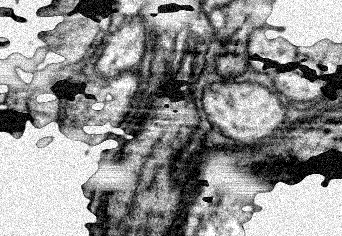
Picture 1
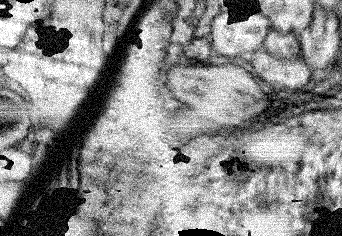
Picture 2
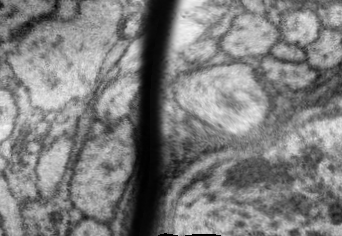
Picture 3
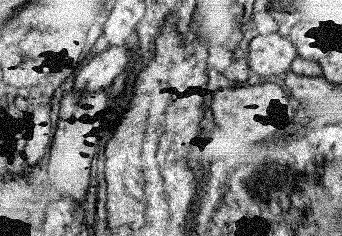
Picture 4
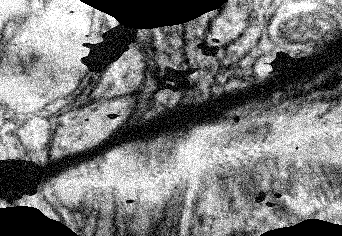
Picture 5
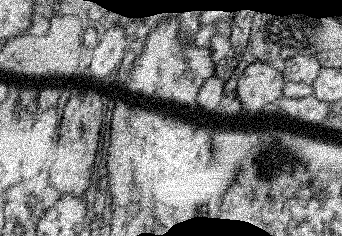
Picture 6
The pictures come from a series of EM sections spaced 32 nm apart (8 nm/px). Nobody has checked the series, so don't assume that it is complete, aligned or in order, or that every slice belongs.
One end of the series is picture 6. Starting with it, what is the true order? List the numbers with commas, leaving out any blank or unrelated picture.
6, 3, 4, 2, 1, 5

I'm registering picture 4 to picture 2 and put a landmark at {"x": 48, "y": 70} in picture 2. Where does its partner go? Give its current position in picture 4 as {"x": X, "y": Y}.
{"x": 28, "y": 46}

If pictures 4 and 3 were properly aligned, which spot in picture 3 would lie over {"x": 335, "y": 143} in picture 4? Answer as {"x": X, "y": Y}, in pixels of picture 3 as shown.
{"x": 324, "y": 136}

